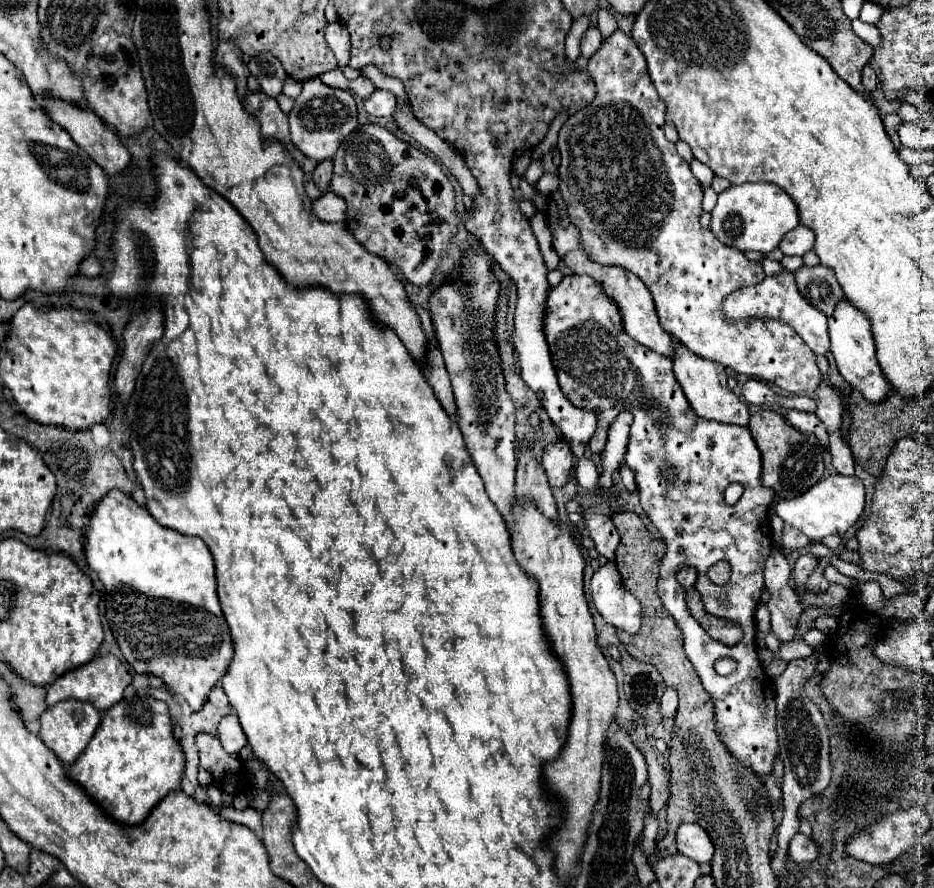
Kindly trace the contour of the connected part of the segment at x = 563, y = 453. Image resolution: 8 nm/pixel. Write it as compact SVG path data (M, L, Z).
M557 441L545 447L543 459L541 459L543 469L547 471L549 483L553 487L565 487L573 473L573 453L565 441Z

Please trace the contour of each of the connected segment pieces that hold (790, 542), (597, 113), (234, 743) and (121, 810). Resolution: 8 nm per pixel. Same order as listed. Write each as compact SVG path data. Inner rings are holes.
M791 525L783 527L783 541L781 541L783 547L789 547L791 551L797 551L797 549L803 549L807 543L809 543L809 537L803 535L799 529L795 529Z
M615 31L589 59L587 71L597 85L597 97L565 121L557 143L561 151L559 191L567 203L567 217L579 229L587 257L599 265L619 265L635 273L653 295L661 327L691 353L721 363L735 373L773 383L789 393L815 391L821 377L815 355L785 321L773 321L773 327L767 327L767 319L731 321L723 315L723 299L741 287L757 285L765 279L765 273L757 261L749 261L741 251L725 247L699 223L703 187L691 173L689 163L663 135L665 101L657 95L647 61L635 41L623 31Z
M235 713L227 715L221 719L219 723L219 733L217 733L223 749L227 753L239 753L245 745L247 745L247 737L243 733L243 729L239 727L239 719L235 717Z
M135 695L113 705L101 719L93 739L67 769L67 777L117 823L139 825L143 817L173 789L179 789L185 757L173 739L167 703L149 695Z

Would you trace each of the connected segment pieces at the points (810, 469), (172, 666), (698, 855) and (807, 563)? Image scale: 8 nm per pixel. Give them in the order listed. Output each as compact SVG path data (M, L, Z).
M759 409L751 415L749 431L761 451L763 471L761 483L773 489L779 497L797 497L803 495L811 485L823 477L823 447L813 435L805 435L791 427L779 413L771 409Z
M113 489L91 513L85 555L111 599L105 603L105 615L127 663L137 673L161 677L175 695L181 695L189 703L191 711L199 711L233 659L233 639L219 605L215 563L207 545L199 537L183 537L159 525L133 497Z
M683 823L675 831L675 843L681 855L697 863L709 863L713 857L713 843L705 829L697 823Z
M801 555L795 563L795 569L793 569L793 579L797 583L797 587L803 587L805 581L807 581L809 575L815 571L815 567L819 565L819 559L815 555Z

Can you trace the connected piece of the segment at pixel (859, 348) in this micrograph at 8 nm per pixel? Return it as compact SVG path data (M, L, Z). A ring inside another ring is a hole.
M847 299L839 301L835 307L833 317L829 317L829 333L831 333L831 353L835 357L839 375L863 397L871 403L883 403L883 399L889 395L889 383L885 375L881 373L881 367L875 357L875 341L871 337L871 323L859 309L855 309Z

